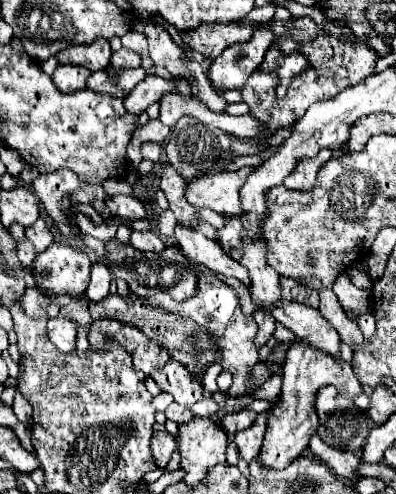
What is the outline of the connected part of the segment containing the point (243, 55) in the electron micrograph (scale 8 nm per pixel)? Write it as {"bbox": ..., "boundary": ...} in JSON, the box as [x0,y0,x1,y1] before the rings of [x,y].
{"bbox":[210,28,272,90],"boundary":[[[258,28],[252,38],[244,44],[228,46],[210,68],[210,82],[216,90],[238,90],[244,86],[248,76],[262,64],[264,54],[272,46],[272,30]]]}

